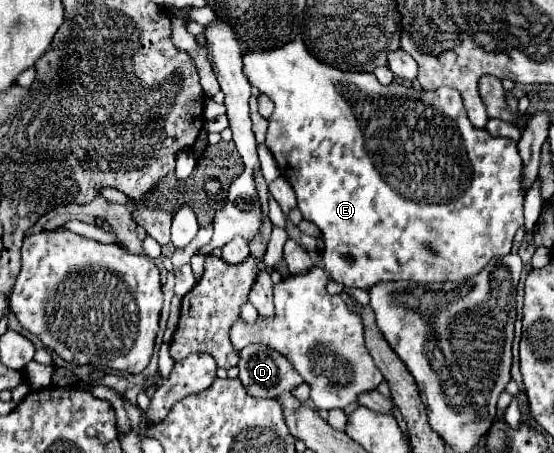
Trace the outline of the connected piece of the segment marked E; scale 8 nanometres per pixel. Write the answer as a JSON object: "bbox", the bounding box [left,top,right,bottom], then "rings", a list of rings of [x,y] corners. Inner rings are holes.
{"bbox":[242,40,524,290],"rings":[[[300,40],[272,50],[244,52],[242,60],[246,80],[274,102],[266,146],[280,174],[290,180],[304,220],[320,228],[326,244],[324,268],[334,282],[370,290],[380,282],[398,280],[420,284],[466,280],[492,258],[510,252],[512,238],[524,224],[520,154],[514,140],[492,138],[470,124],[458,90],[426,92],[394,82],[382,86],[374,74],[344,72],[318,62]],[[342,84],[350,84],[343,89],[350,104],[338,96]]]}

